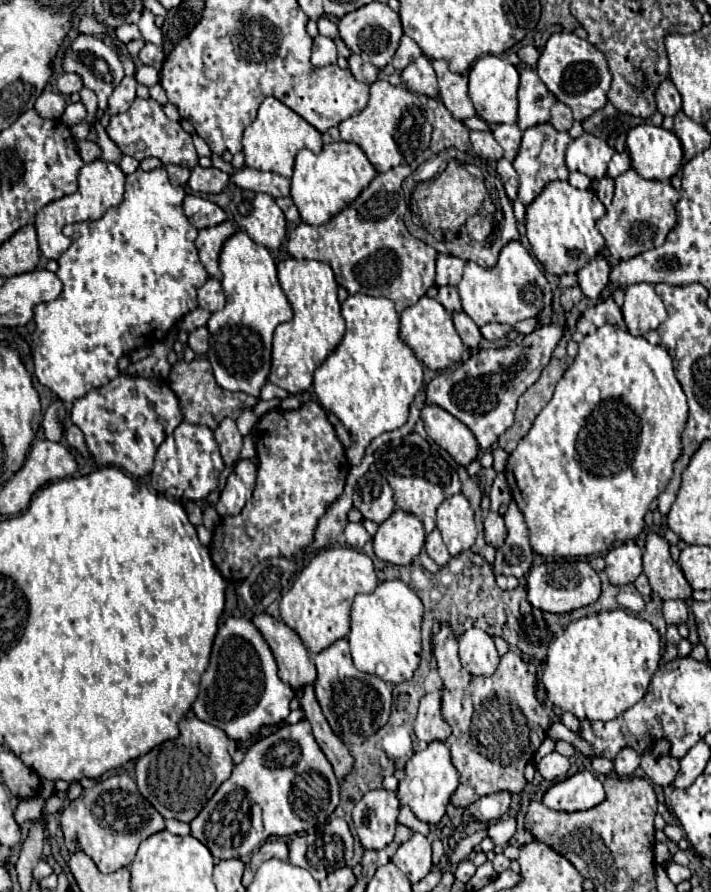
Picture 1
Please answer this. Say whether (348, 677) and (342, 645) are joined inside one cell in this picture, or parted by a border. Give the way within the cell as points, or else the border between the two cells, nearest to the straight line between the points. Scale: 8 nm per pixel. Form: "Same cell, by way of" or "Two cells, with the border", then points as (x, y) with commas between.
Same cell, by way of (339, 659)

